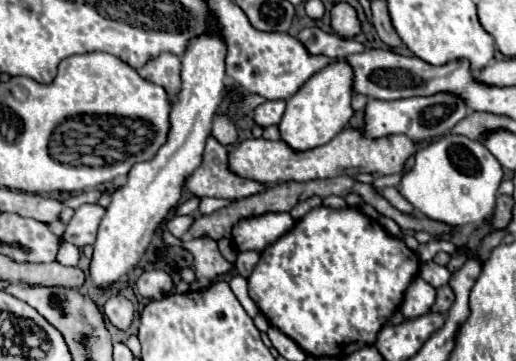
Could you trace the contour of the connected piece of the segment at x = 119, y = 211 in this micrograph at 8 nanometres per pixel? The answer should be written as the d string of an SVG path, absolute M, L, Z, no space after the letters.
M216 34L194 38L182 56L182 90L170 110L170 132L166 144L148 162L132 166L126 182L112 194L112 202L98 228L90 278L98 288L114 286L136 268L140 256L150 246L156 230L176 208L186 178L200 166L206 138L212 134L212 120L224 100L226 44Z

